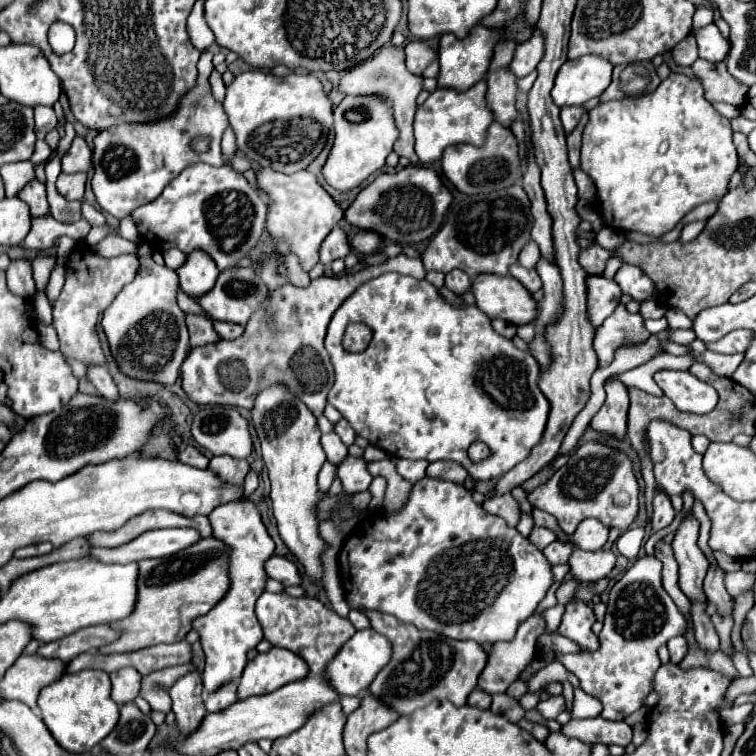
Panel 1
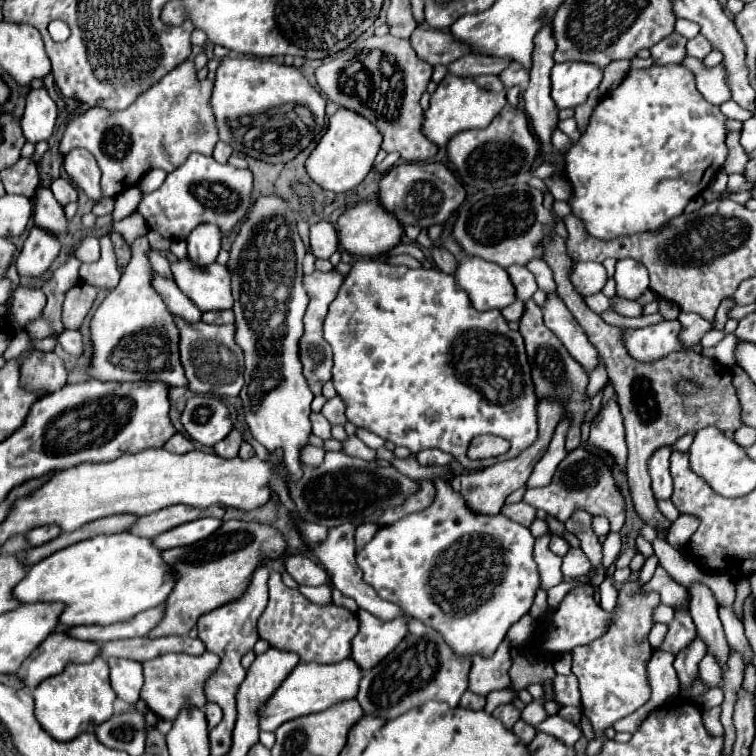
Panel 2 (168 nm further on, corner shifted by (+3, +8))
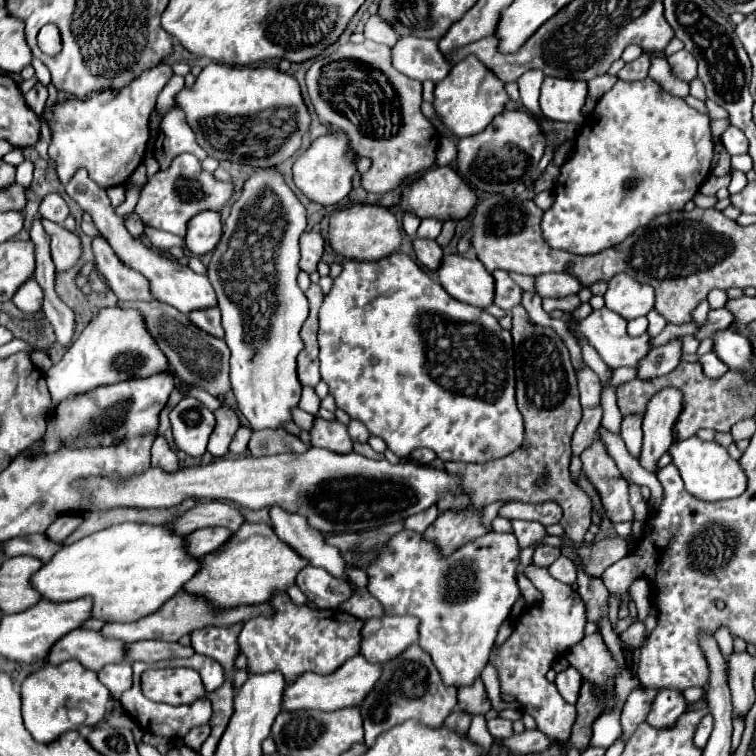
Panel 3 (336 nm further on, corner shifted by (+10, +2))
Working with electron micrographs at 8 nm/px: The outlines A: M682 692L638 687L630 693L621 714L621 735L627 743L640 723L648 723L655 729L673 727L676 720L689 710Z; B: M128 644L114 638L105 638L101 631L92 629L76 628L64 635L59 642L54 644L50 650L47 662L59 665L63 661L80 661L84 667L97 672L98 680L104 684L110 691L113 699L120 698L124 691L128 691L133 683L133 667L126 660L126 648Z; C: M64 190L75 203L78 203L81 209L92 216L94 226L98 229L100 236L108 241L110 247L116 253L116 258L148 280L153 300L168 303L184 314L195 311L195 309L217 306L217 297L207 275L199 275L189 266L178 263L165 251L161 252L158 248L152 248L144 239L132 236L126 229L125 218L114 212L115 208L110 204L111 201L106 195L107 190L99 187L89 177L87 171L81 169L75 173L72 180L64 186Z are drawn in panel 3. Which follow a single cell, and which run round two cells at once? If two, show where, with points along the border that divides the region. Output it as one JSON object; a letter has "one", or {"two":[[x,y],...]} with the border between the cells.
{"A":{"two":[[658,690],[645,715],[645,721]]},"B":{"two":[[125,660],[105,664],[97,672]]},"C":"one"}

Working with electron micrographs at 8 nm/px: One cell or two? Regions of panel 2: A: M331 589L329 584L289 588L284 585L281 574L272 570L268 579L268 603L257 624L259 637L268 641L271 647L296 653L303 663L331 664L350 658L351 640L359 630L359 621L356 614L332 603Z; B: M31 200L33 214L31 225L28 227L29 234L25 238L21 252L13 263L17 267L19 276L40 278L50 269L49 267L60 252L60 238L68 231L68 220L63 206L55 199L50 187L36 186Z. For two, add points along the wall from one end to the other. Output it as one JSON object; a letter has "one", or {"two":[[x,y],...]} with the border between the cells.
{"A":{"two":[[297,590],[312,602],[318,604],[331,602]]},"B":{"two":[[31,223],[52,231],[60,237]]}}

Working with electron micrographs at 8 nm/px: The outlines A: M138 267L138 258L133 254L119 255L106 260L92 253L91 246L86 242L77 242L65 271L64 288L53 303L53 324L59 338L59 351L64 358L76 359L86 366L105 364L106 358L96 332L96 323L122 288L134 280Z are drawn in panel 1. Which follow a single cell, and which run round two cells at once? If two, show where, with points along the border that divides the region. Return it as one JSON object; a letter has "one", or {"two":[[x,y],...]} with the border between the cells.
{"A":"one"}

